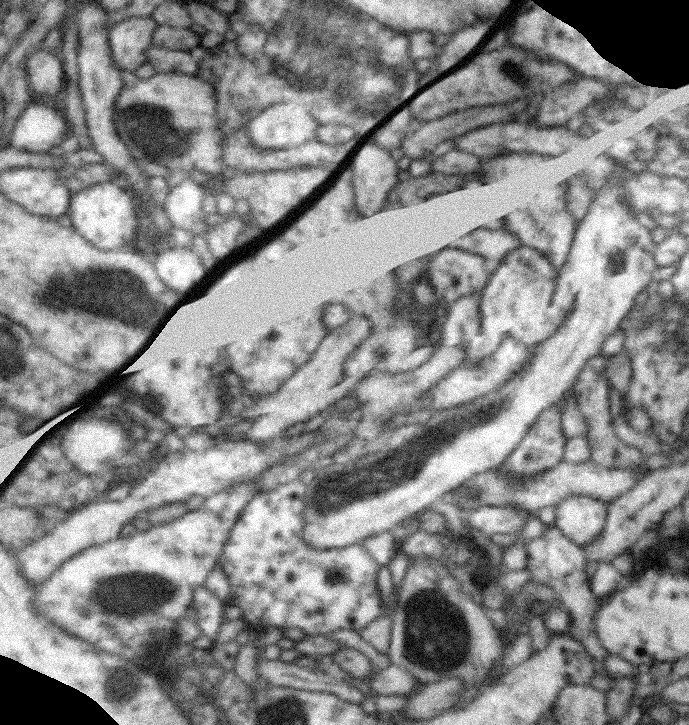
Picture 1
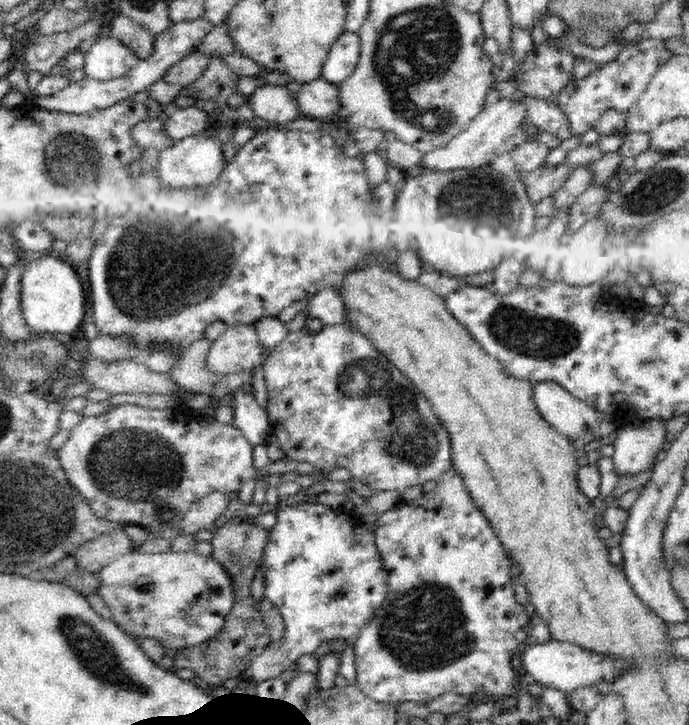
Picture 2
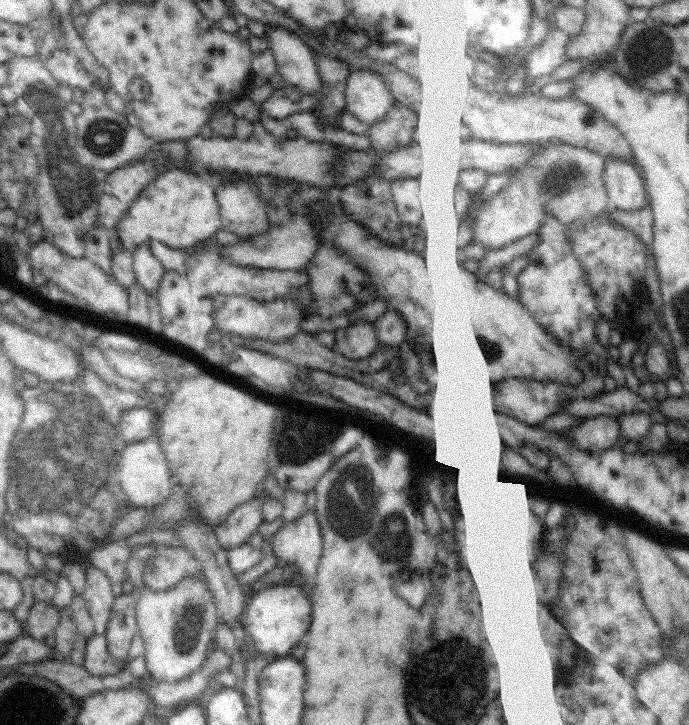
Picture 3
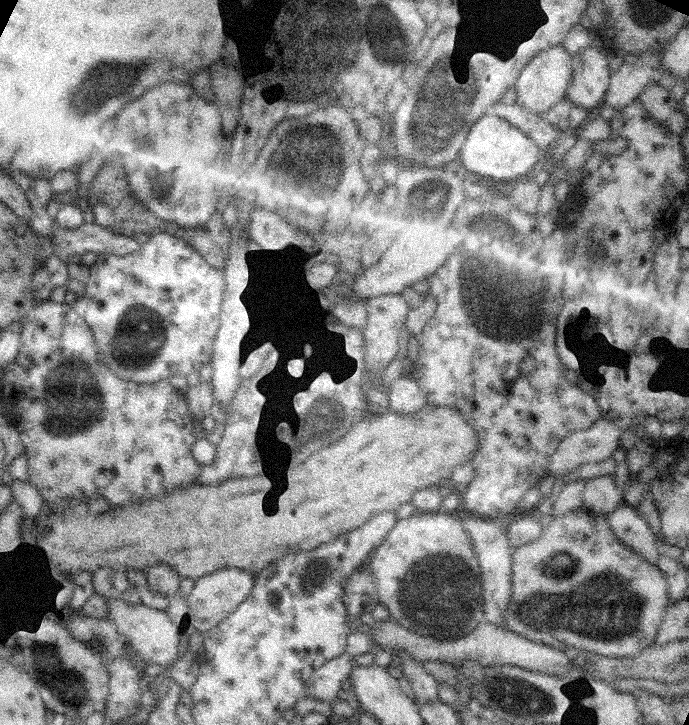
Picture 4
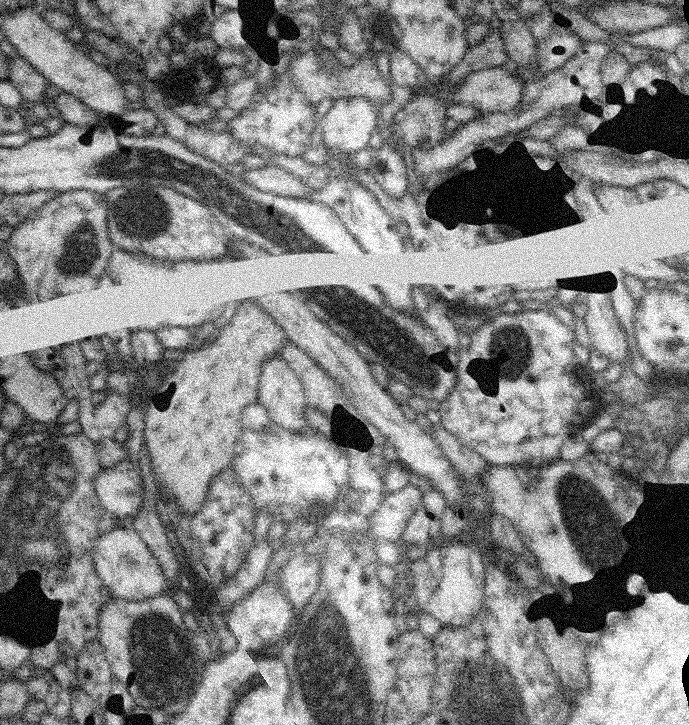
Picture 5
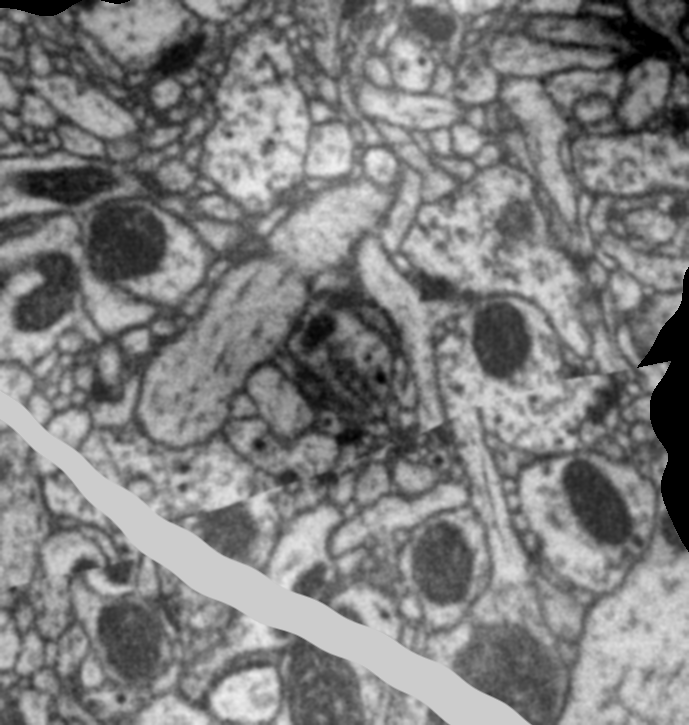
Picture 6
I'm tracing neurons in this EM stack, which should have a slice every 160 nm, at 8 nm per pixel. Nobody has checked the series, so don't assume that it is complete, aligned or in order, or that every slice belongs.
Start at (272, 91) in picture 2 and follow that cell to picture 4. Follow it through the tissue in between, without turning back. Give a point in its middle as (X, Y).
(601, 441)

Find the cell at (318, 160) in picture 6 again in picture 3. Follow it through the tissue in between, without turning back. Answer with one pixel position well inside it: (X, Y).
(368, 101)

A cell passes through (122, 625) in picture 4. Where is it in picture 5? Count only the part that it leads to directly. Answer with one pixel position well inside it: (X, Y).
(495, 90)

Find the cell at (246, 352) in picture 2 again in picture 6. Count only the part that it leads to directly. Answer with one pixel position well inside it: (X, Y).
(288, 412)

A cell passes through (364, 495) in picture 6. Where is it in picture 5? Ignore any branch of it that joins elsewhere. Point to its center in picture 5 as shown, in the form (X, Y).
(367, 487)

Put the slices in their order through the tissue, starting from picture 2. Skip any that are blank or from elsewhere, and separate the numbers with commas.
2, 4, 6, 5, 1, 3

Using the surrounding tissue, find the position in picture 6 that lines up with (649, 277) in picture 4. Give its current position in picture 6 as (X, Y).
(63, 650)

